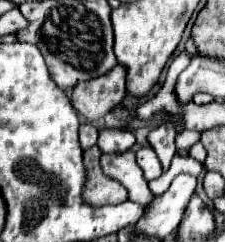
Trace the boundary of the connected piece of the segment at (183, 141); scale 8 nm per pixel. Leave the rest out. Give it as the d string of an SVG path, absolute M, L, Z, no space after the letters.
M189 131L189 133L179 133L177 135L177 149L189 149L201 139L201 131Z

